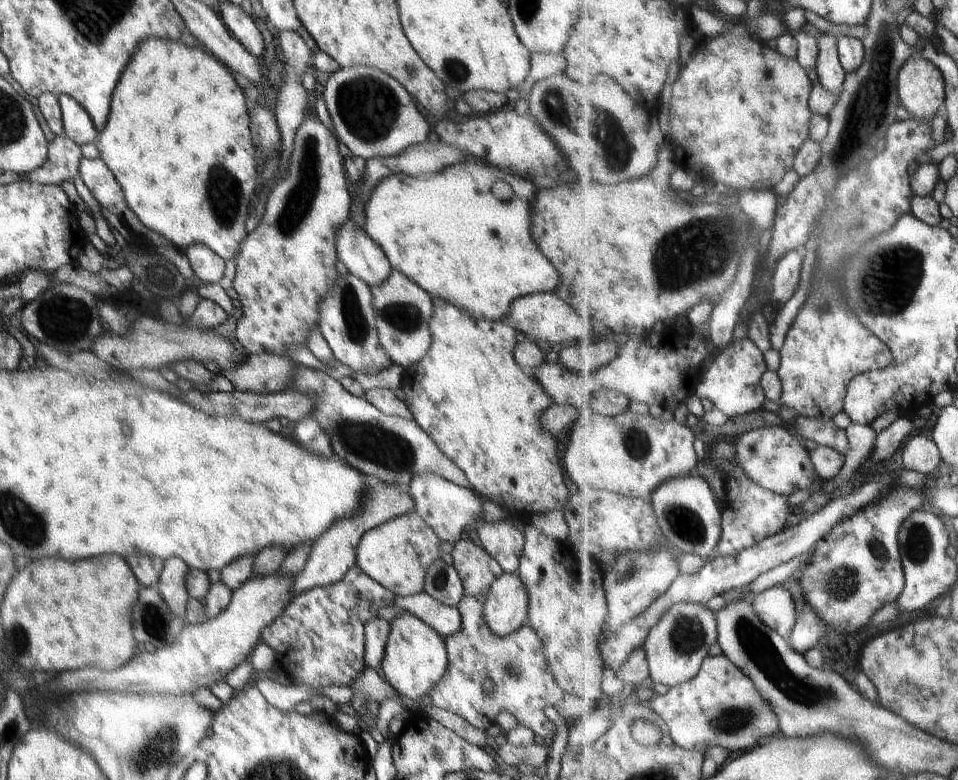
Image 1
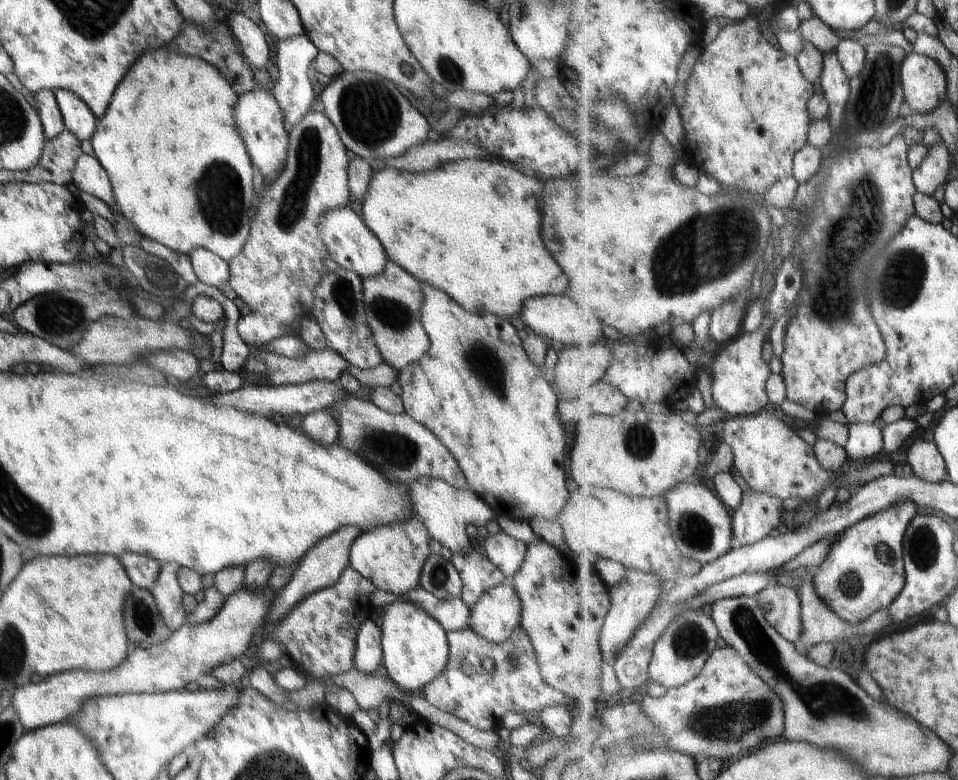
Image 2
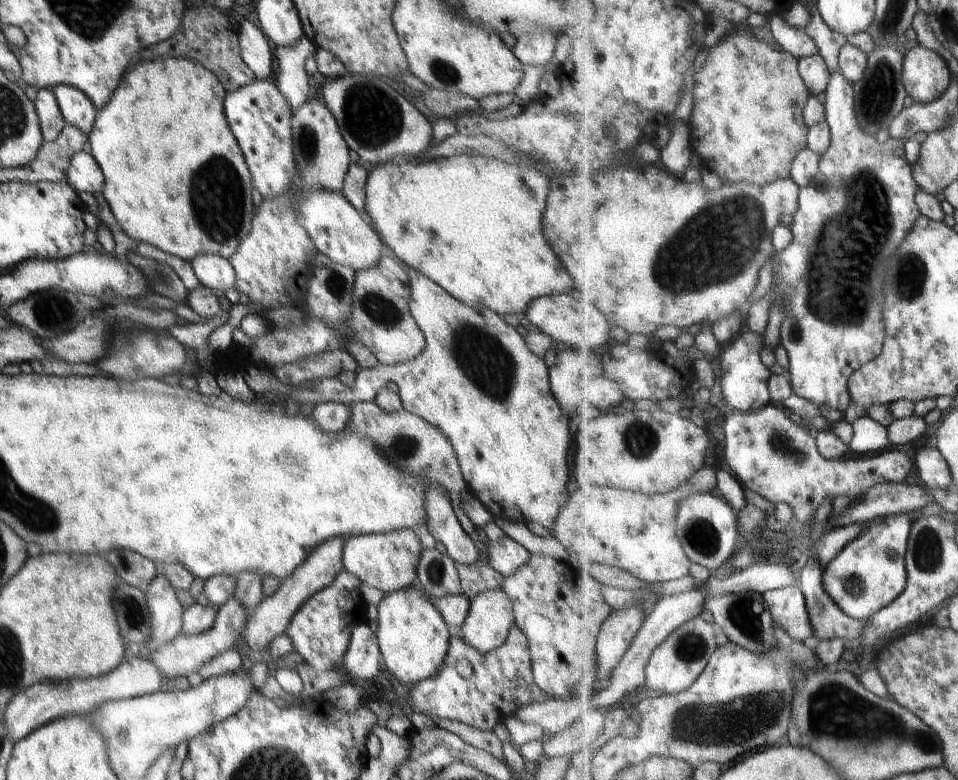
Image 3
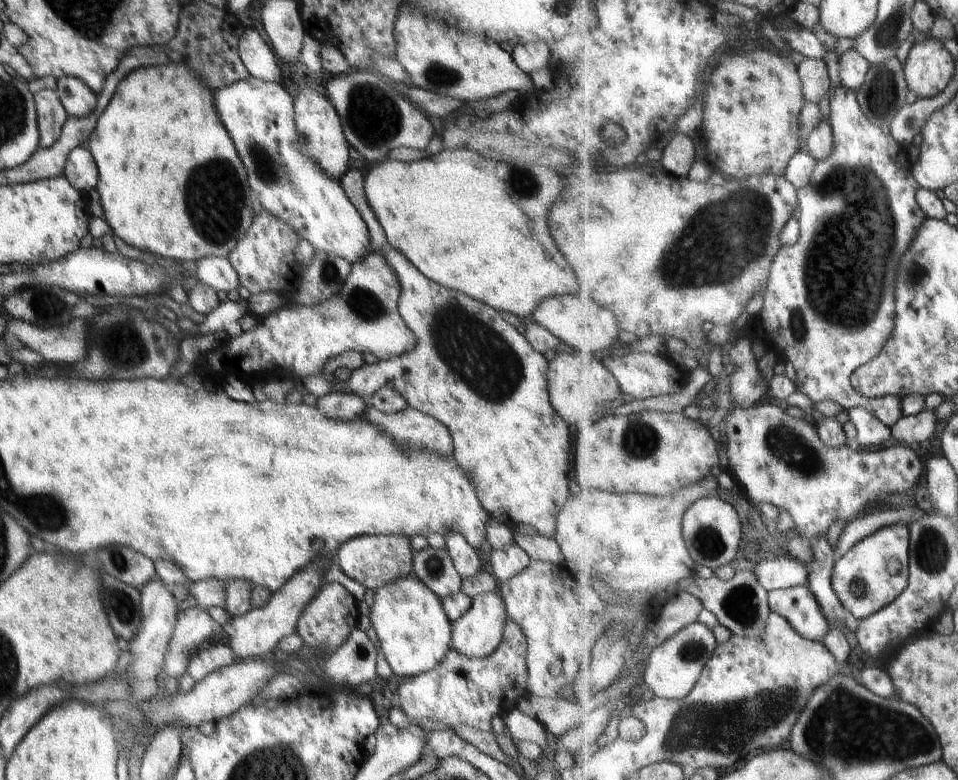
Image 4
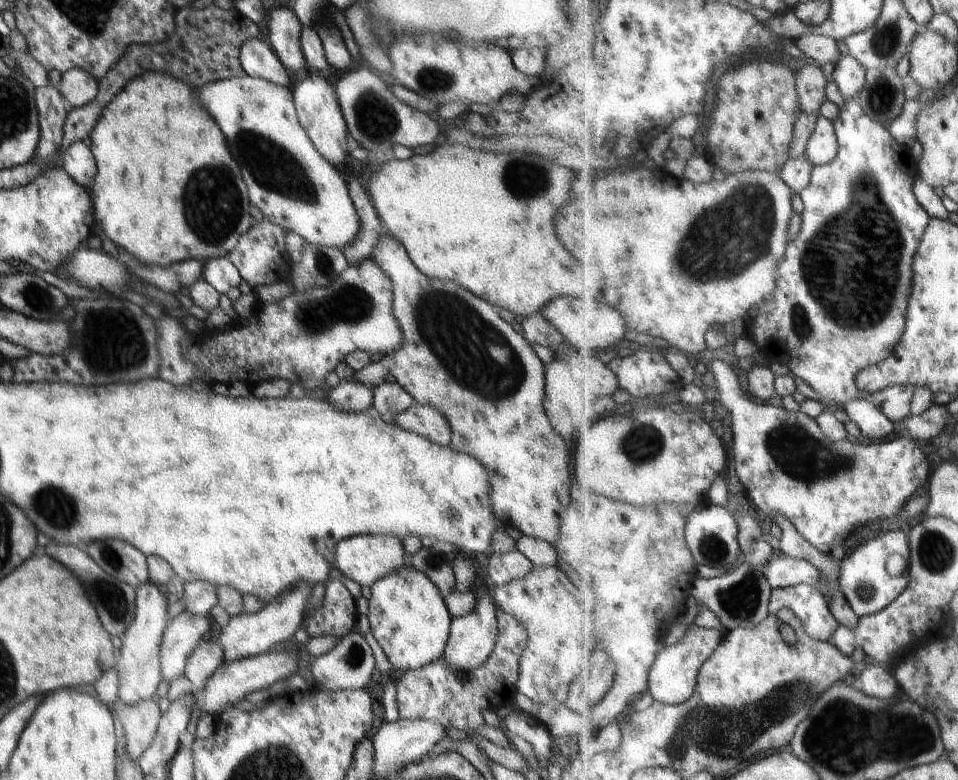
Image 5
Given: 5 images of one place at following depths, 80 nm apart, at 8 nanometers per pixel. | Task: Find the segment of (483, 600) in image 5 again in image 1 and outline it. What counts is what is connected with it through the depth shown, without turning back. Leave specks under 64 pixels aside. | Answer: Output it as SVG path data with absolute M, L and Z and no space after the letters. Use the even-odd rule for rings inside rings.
M499 572L495 581L488 587L485 601L483 602L483 617L487 625L498 636L512 634L520 627L528 626L529 596L526 585L518 573Z

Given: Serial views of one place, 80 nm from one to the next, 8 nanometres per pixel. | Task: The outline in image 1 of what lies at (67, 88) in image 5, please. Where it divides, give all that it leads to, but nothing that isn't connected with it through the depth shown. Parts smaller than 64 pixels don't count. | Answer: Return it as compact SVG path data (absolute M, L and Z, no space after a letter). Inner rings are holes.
M67 94L55 95L58 99L63 116L63 127L66 136L77 144L95 144L98 140L99 132L96 130L89 112L86 112L76 99L70 98Z

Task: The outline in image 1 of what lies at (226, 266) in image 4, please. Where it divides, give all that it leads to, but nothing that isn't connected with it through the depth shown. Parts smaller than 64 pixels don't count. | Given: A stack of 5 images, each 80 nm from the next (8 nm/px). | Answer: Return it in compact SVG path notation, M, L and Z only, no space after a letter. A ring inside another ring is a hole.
M194 243L184 250L184 254L188 257L194 274L200 280L208 284L218 284L218 281L224 276L225 260L222 260L219 254L211 251L206 245Z

